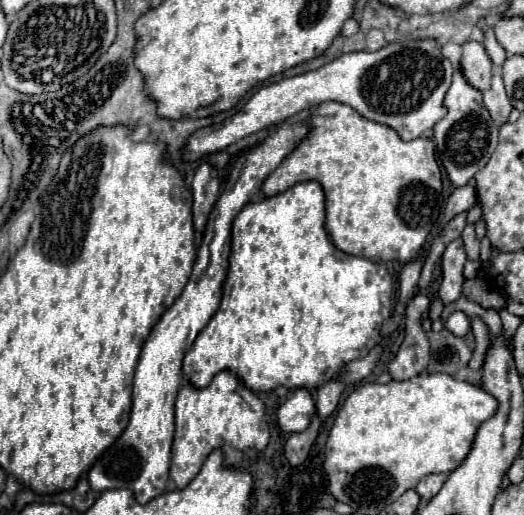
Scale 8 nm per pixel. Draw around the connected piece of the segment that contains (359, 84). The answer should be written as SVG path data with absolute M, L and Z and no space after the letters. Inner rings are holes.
M405 40L375 52L361 50L343 54L319 70L263 86L235 116L191 134L185 148L185 160L197 160L205 154L225 150L249 134L261 132L303 110L317 108L323 102L347 104L365 118L395 128L403 140L415 140L447 114L443 100L451 86L451 76L453 64L441 54L435 40Z

